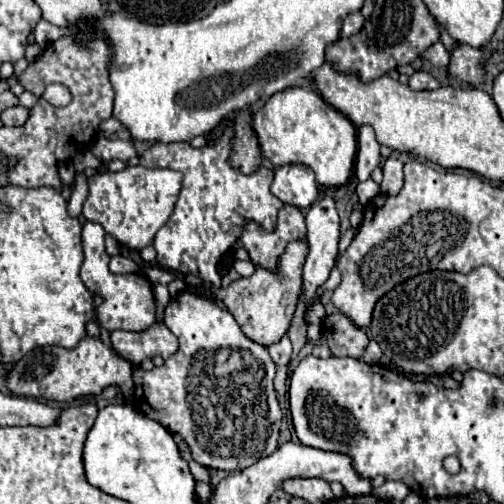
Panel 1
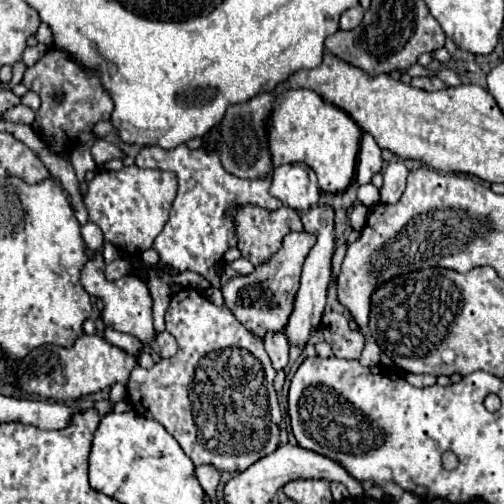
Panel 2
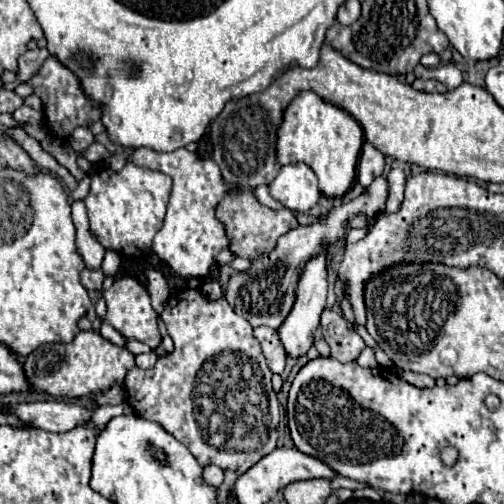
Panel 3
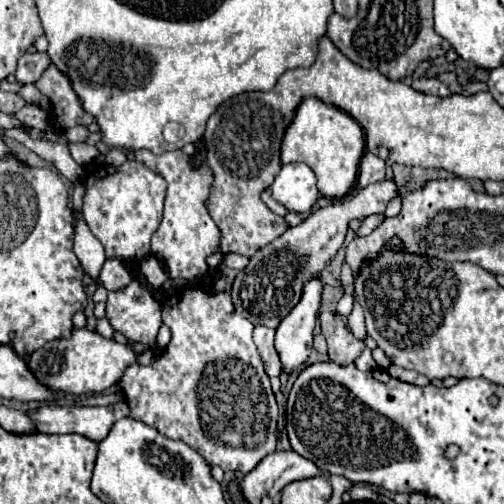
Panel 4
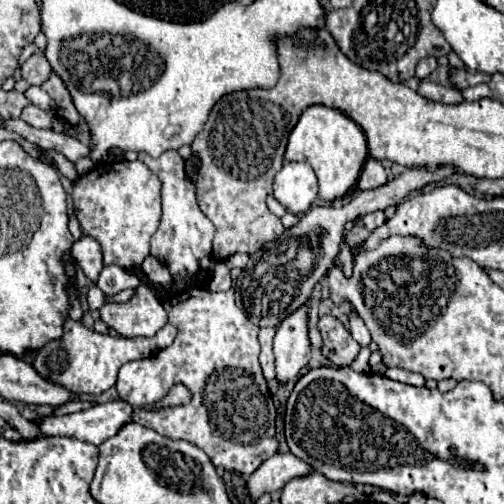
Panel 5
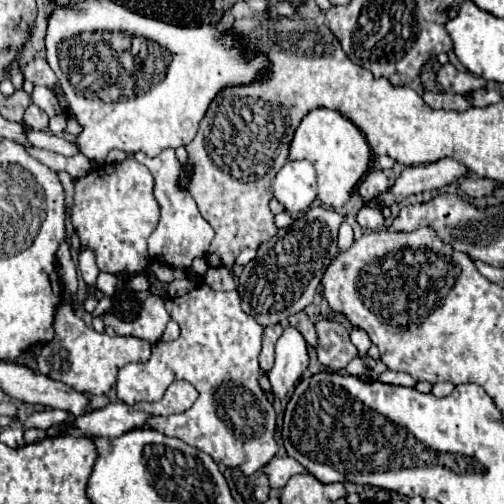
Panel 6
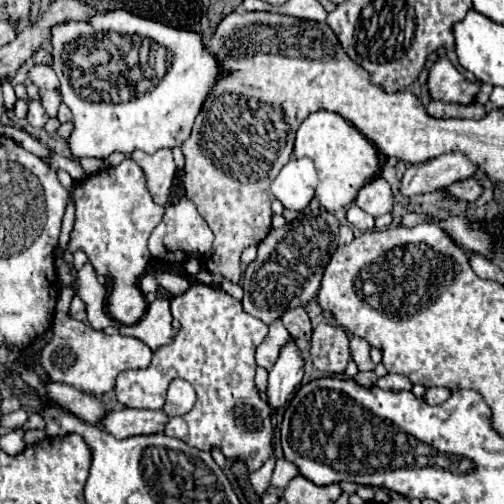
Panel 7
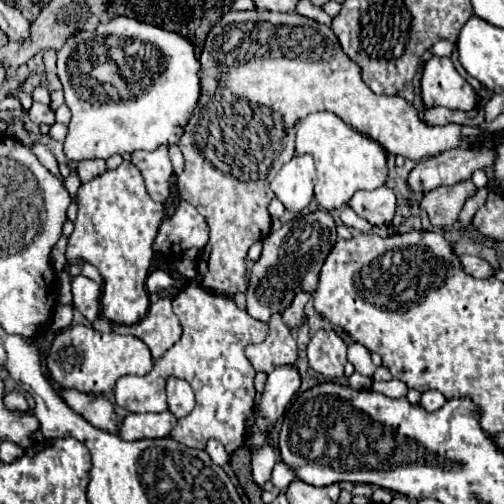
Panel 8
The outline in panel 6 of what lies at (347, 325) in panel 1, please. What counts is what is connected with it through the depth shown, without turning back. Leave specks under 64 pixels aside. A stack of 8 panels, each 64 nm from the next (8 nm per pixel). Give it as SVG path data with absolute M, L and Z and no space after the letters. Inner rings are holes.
M318 320L316 330L320 338L316 346L318 360L332 372L344 370L348 362L358 354L356 346L350 342L348 330L336 320Z

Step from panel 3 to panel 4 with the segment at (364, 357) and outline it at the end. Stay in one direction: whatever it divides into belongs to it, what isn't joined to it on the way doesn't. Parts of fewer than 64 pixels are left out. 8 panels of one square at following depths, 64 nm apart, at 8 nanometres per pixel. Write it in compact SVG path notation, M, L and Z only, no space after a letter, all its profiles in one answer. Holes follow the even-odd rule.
M364 348L362 350L362 354L356 358L356 366L360 370L374 370L376 368L376 362L374 362L374 358L370 354L370 348Z

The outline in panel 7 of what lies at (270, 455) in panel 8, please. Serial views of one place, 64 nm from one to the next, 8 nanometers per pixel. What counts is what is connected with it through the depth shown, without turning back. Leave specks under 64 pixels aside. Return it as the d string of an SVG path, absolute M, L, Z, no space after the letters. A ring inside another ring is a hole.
M270 458L260 470L250 474L250 484L254 488L254 492L258 496L262 496L266 492L266 488L270 486L270 476L272 476L272 468L274 468L274 458Z

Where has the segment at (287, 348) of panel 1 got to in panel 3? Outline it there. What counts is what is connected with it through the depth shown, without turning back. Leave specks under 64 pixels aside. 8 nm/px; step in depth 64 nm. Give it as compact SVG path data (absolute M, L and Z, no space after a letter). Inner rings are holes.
M260 326L260 328L254 328L254 336L260 340L260 346L262 346L262 352L266 356L270 370L274 374L280 374L286 366L286 352L284 352L284 346L280 344L278 332L272 328Z

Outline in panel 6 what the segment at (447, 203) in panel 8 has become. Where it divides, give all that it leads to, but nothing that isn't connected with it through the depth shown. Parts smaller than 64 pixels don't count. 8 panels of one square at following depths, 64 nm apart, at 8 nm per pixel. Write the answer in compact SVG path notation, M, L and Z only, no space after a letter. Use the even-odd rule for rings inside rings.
M466 178L462 180L462 190L470 196L470 198L482 198L482 196L488 196L492 194L496 188L500 188L502 182L494 182L494 180L488 180L488 178Z

